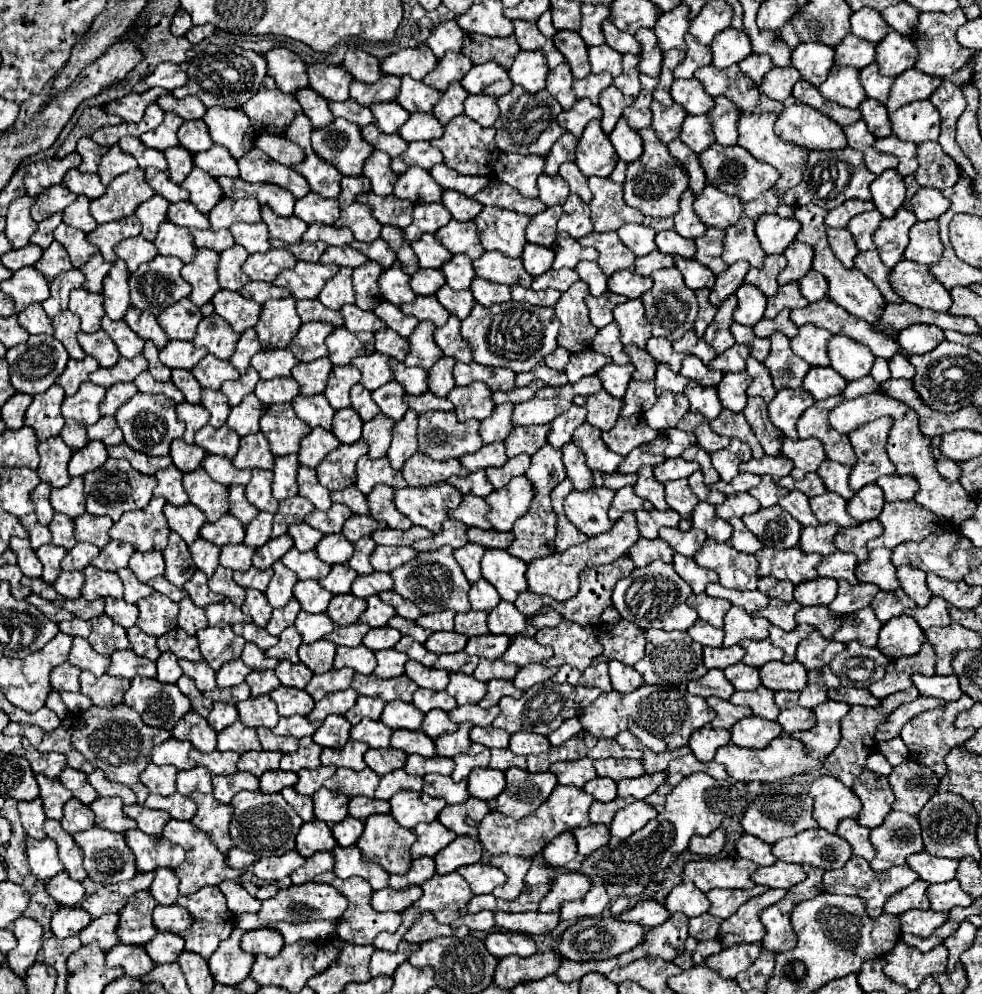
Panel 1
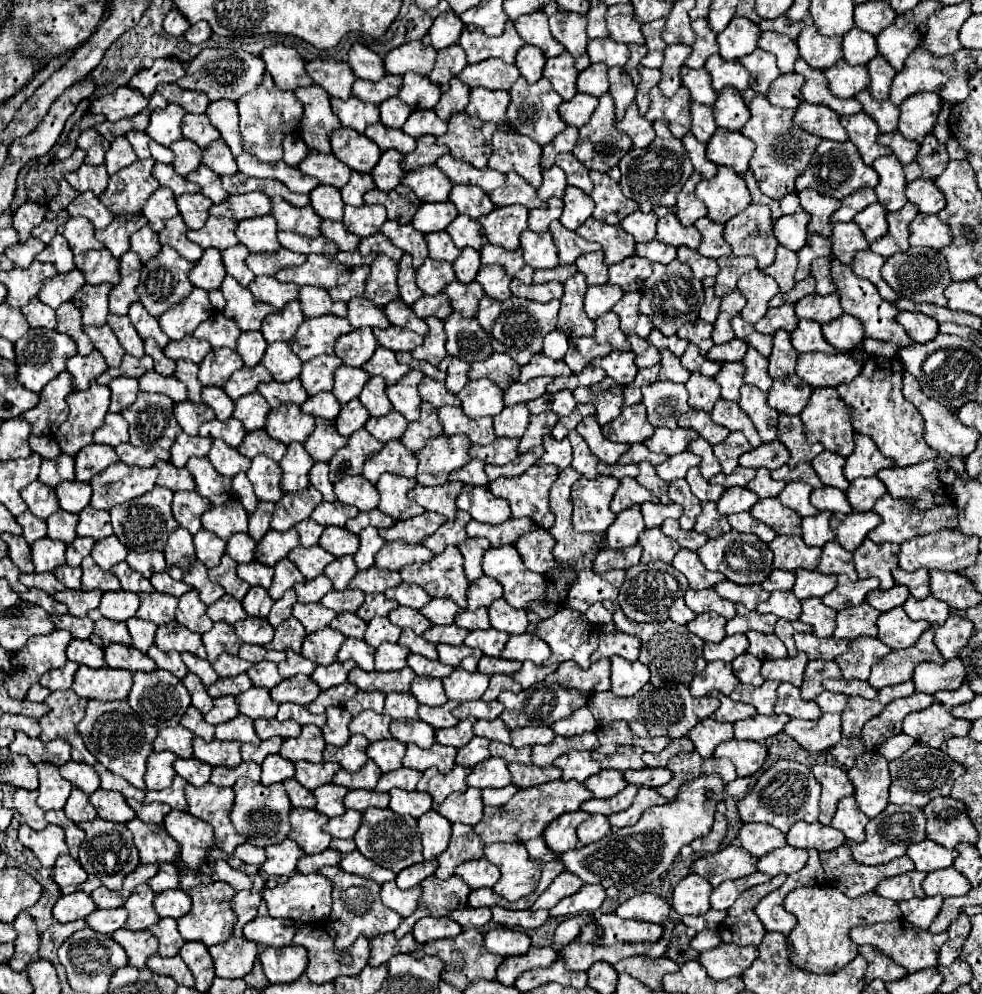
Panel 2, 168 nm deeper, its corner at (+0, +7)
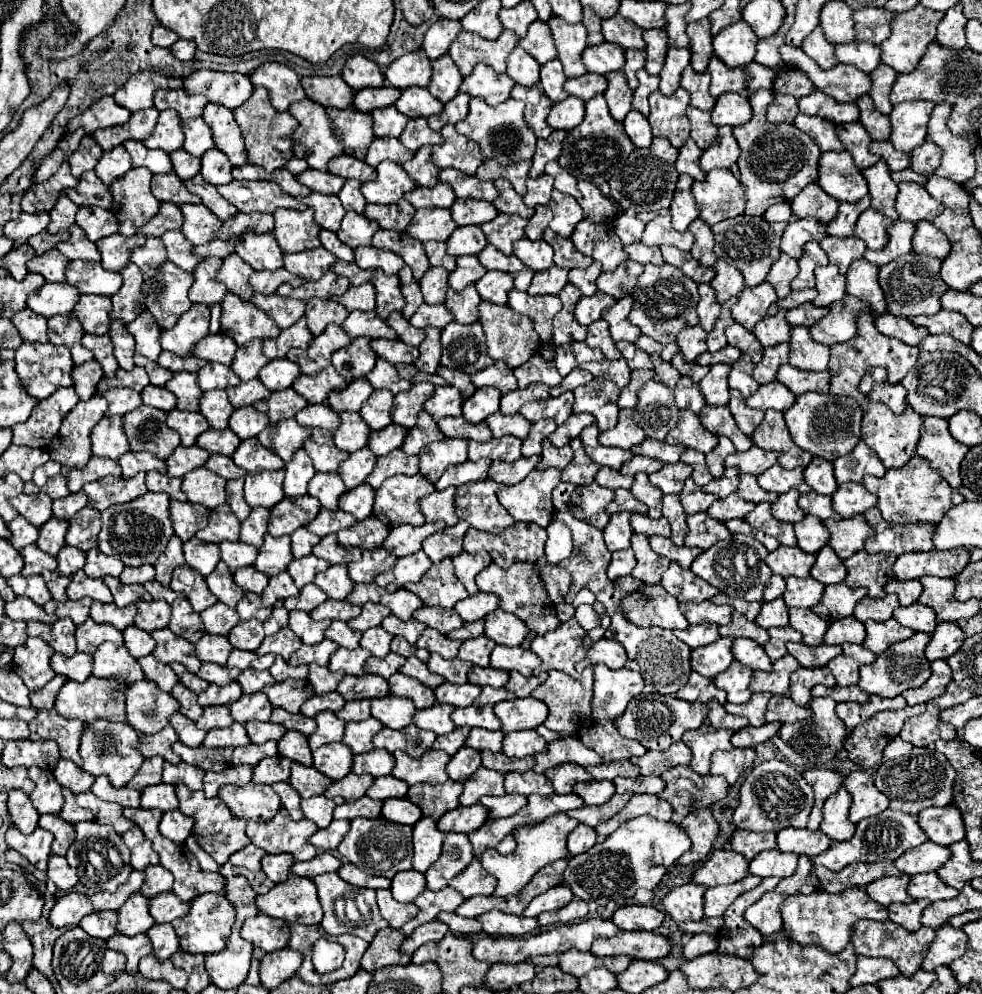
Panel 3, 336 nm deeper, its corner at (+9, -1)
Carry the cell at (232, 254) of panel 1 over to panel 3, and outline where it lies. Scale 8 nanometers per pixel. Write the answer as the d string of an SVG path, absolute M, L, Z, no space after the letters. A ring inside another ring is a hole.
M232 253L230 257L224 259L222 267L218 269L218 281L222 281L226 285L226 289L234 295L238 295L240 299L244 301L250 301L250 295L252 295L252 287L248 283L248 277L254 269L246 263L246 261L240 261L240 257L236 253Z

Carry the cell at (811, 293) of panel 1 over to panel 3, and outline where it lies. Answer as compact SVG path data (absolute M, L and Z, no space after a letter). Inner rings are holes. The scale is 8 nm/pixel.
M836 265L816 267L814 277L816 277L816 289L818 289L818 297L812 301L814 305L824 307L824 305L830 305L834 301L840 301L840 297L844 297L846 277L838 273Z

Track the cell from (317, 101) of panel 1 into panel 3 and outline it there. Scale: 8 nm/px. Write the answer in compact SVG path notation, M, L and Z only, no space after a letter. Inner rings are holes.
M304 99L304 101L296 101L290 113L300 123L292 135L294 155L306 159L312 169L326 171L328 161L344 153L344 149L340 147L332 131L324 107L316 105L312 99Z

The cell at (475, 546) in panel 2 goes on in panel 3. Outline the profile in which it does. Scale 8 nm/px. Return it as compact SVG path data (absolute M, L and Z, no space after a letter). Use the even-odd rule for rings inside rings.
M460 553L456 557L452 557L452 563L454 563L454 569L456 569L456 577L460 579L460 583L466 587L466 591L472 595L478 591L476 583L474 583L474 577L492 563L492 559L488 557L488 553Z

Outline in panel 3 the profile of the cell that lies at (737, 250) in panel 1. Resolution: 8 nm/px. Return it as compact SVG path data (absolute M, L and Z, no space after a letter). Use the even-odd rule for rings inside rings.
M744 213L744 215L738 215L734 219L716 223L712 227L712 233L714 233L714 239L716 239L716 243L714 243L716 257L726 259L730 265L740 269L740 273L744 275L748 287L760 285L766 279L770 267L774 265L774 261L780 255L780 249L778 249L780 235L774 233L770 223L764 221L762 217L748 217Z

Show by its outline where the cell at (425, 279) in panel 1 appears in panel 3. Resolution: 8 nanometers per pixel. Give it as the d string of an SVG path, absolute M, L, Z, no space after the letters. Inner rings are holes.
M430 267L420 279L420 287L426 303L444 303L448 291L448 271L444 267Z

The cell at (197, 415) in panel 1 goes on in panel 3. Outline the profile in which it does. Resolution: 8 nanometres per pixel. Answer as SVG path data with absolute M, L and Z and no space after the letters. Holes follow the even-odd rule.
M172 409L168 413L168 427L176 429L180 433L180 441L182 445L194 445L196 437L200 433L204 433L210 425L206 421L206 417L202 413L190 413L190 411L180 411L180 409Z

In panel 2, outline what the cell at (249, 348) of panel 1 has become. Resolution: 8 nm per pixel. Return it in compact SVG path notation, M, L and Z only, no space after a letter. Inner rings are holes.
M259 331L241 333L239 345L237 345L237 353L243 357L247 367L259 365L263 355L265 355L265 349L267 349L267 341L263 339L263 335Z

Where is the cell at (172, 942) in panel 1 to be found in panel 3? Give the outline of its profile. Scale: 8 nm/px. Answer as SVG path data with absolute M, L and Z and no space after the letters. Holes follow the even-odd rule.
M162 923L162 925L154 925L146 931L148 939L152 941L152 947L154 947L154 957L164 961L164 959L170 959L172 953L176 953L180 947L178 947L178 937L174 933L174 927L170 923Z

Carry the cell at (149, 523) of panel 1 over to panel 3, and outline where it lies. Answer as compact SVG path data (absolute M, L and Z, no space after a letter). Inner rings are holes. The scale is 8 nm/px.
M146 493L128 503L112 505L102 511L102 531L98 535L98 549L106 555L118 557L128 567L140 567L144 563L154 565L160 553L164 553L168 539L174 535L168 517L170 497L164 493Z

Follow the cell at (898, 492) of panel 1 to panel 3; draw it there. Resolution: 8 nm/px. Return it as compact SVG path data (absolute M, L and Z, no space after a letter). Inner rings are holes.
M914 455L908 465L896 471L888 471L884 477L864 477L864 487L878 497L878 509L882 517L890 523L932 523L938 525L940 517L948 513L952 505L964 503L964 497L958 489L952 489L944 477L934 471L928 461Z

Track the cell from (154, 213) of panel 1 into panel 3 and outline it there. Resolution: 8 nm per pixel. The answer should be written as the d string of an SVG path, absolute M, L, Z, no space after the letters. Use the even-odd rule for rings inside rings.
M160 203L160 209L156 213L156 217L152 217L146 225L142 225L138 229L140 235L148 237L160 237L164 231L168 229L180 229L182 225L182 213L180 213L180 207L178 205L172 205L172 203Z

